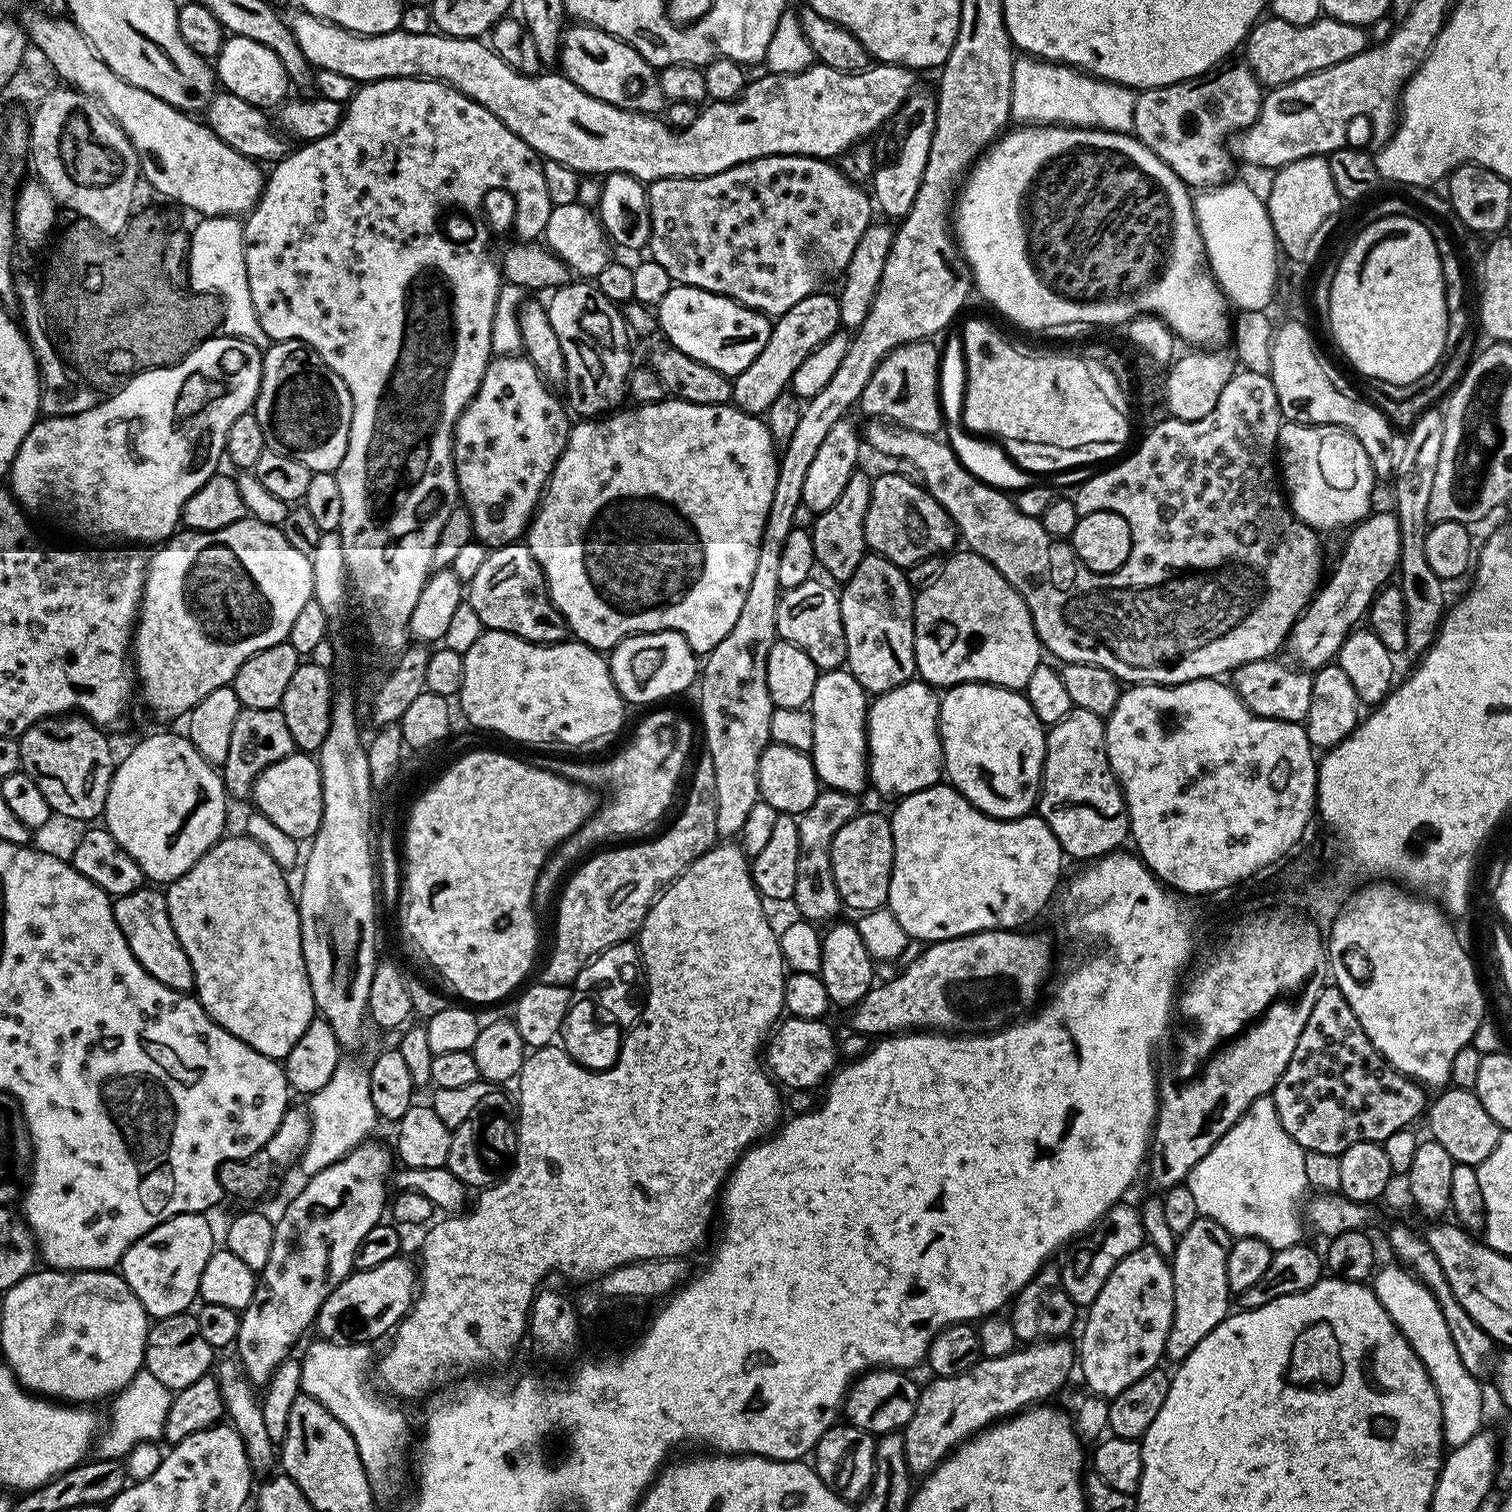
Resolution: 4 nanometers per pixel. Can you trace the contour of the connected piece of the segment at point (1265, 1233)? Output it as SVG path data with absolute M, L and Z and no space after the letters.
M1266 1095L1256 1099L1210 1153L1199 1160L1185 1184L1200 1216L1218 1222L1233 1239L1258 1238L1273 1251L1280 1251L1292 1248L1304 1238L1302 1207L1310 1188L1305 1154L1304 1148L1282 1129L1277 1107L1271 1095Z

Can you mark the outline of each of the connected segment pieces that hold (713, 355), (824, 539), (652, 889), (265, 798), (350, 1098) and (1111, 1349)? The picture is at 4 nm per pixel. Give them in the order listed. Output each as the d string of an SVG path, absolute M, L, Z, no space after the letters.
M685 284L672 287L670 294L666 294L666 298L655 305L654 316L658 321L658 328L664 331L663 339L671 347L682 350L682 354L729 378L746 370L746 366L750 366L750 362L754 362L754 358L762 354L762 346L766 346L773 326L773 321L755 308L747 308L728 296L719 296Z
M857 470L850 478L850 482L846 482L846 490L842 490L838 502L834 502L834 506L830 506L830 510L819 513L815 517L816 525L811 525L816 563L833 576L833 578L831 577L833 581L849 580L854 574L854 570L858 570L858 562L862 562L862 558L866 554L864 523L866 522L866 510L870 506L872 481L871 475L867 476L864 470Z
M704 754L692 772L692 785L688 788L684 809L657 840L648 840L645 844L628 842L625 843L628 844L625 848L609 847L597 851L567 877L559 893L556 937L552 940L552 953L544 964L543 983L571 985L600 953L615 944L631 941L639 933L646 914L660 893L672 881L677 880L698 857L716 847L717 830L714 762Z
M294 750L286 758L266 766L262 774L258 774L256 783L252 785L250 800L253 800L255 811L260 812L278 830L290 834L297 842L311 841L322 822L322 774L315 755Z
M341 1062L334 1070L330 1082L322 1086L322 1090L311 1093L307 1097L306 1107L312 1118L310 1142L300 1156L298 1168L304 1171L305 1177L318 1174L318 1170L326 1170L326 1166L334 1166L334 1162L343 1160L360 1144L369 1139L372 1127L378 1124L374 1110L374 1102L370 1098L370 1078L367 1071L356 1064Z
M1151 1246L1126 1254L1126 1258L1110 1270L1106 1286L1098 1290L1086 1312L1088 1317L1084 1320L1080 1344L1078 1340L1078 1372L1084 1375L1091 1395L1111 1398L1122 1394L1126 1386L1138 1382L1142 1374L1165 1359L1164 1347L1174 1314L1171 1263Z

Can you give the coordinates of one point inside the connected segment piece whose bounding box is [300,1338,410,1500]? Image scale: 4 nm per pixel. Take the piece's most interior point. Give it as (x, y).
(334, 1373)

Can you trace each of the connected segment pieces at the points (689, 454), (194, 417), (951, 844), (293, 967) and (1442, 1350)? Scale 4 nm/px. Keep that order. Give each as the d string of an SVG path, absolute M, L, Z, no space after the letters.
M665 398L659 400L657 404L636 404L633 412L624 412L625 410L616 410L611 414L605 414L599 418L584 418L579 422L573 423L568 429L568 441L564 447L564 452L556 459L556 465L552 471L552 477L542 493L542 499L534 513L534 519L526 533L526 543L530 554L538 562L540 569L544 571L544 581L548 584L548 597L552 600L552 605L564 615L564 622L568 626L569 633L579 643L588 644L591 648L597 650L611 650L616 647L616 643L626 636L636 636L639 632L677 632L686 638L686 642L692 651L697 654L707 654L734 630L734 622L738 622L738 614L742 614L742 602L746 602L746 590L750 590L750 582L754 578L754 565L758 562L758 546L762 542L762 530L766 526L766 518L770 510L770 502L774 499L774 486L778 478L778 451L775 442L772 441L771 431L767 423L760 416L752 416L749 412L743 412L741 408L726 404L695 404L685 400L675 398Z
M217 334L208 340L203 340L197 348L190 350L190 354L186 354L186 358L182 358L169 368L151 368L145 372L139 372L124 387L115 389L109 395L112 396L109 400L101 399L93 408L86 409L82 414L73 416L52 414L49 415L49 420L37 419L36 425L26 434L12 463L10 469L11 495L25 513L33 517L34 515L45 516L48 520L61 520L66 527L73 528L76 532L85 532L88 536L105 536L108 540L132 540L128 542L136 546L152 543L155 545L157 542L167 541L181 523L184 507L190 494L194 494L194 490L202 487L211 476L217 475L219 468L216 467L219 466L220 460L222 464L226 456L224 447L226 446L226 434L230 434L230 426L234 426L234 421L242 414L253 411L256 395L260 389L263 361L262 349L257 345L251 344L242 337Z
M948 782L935 784L926 790L918 790L914 794L903 797L897 804L900 805L893 812L890 812L894 854L892 855L892 873L890 874L890 890L888 891L886 907L889 912L894 914L894 918L898 918L898 926L902 926L902 930L906 930L906 934L913 941L949 940L975 932L989 932L992 928L1020 930L1028 926L1028 923L1051 902L1052 895L1054 895L1053 900L1057 895L1062 884L1060 871L1064 868L1066 857L1064 851L1060 848L1058 838L1054 838L1054 830L1050 830L1050 826L1046 826L1046 822L1039 814L1019 816L1017 820L996 820L993 816L979 812L957 788L953 788L951 783Z
M228 834L212 844L210 850L206 850L206 854L202 854L202 858L198 858L198 862L194 862L194 866L190 866L190 870L186 870L186 874L182 874L167 885L164 897L170 914L170 926L174 926L174 934L178 934L178 942L182 946L182 950L186 950L186 958L190 958L194 995L204 1007L204 1013L218 1026L222 1026L227 1032L234 1034L234 1038L238 1038L242 1042L246 1042L246 1046L258 1050L258 1054L282 1062L288 1057L290 1050L294 1050L294 1042L298 1042L298 1038L302 1038L302 1034L306 1034L306 1026L310 1026L310 1022L317 1019L318 1016L314 994L310 990L310 978L306 974L306 962L302 954L300 909L294 899L293 889L292 892L288 889L288 880L284 877L287 876L285 869L280 868L278 862L274 862L274 858L270 858L270 854L266 854L266 850L262 850L262 846L258 846L258 842L254 842L246 834L239 835Z
M1381 1267L1375 1273L1374 1291L1386 1314L1390 1314L1390 1318L1400 1328L1400 1333L1408 1339L1426 1366L1442 1402L1444 1443L1449 1449L1454 1449L1462 1446L1462 1442L1470 1442L1470 1438L1482 1430L1483 1424L1480 1423L1484 1420L1484 1392L1480 1389L1481 1381L1472 1376L1462 1364L1434 1294L1408 1268L1395 1267Z

